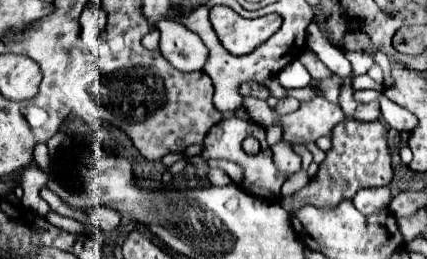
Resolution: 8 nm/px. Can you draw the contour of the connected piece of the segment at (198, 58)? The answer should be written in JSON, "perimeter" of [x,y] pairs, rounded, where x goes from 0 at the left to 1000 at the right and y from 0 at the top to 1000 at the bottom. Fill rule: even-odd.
{"perimeter":[[[368,81],[377,127],[372,197],[419,274],[471,274],[485,228],[485,181],[419,81]]]}

